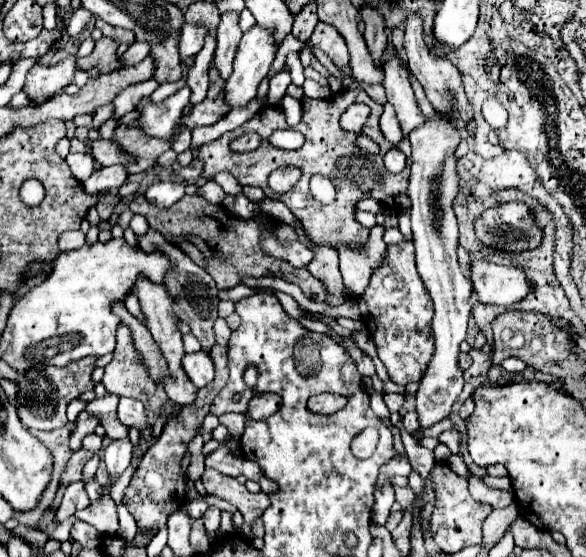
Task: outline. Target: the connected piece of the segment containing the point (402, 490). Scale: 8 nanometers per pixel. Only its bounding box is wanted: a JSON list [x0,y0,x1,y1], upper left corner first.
[394,486,414,510]

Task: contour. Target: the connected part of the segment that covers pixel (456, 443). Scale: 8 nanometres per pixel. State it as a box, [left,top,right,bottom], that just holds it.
[440,428,460,454]

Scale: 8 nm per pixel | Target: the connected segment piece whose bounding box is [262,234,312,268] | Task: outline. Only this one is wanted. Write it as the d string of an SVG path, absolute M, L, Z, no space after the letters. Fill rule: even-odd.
M264 234L262 248L264 248L266 254L270 252L270 256L274 256L278 260L288 260L294 268L304 268L312 260L312 252L302 242L294 242L294 244L282 246L276 238Z

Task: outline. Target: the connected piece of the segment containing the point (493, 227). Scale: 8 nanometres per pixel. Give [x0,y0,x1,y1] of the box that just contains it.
[476,202,542,252]

